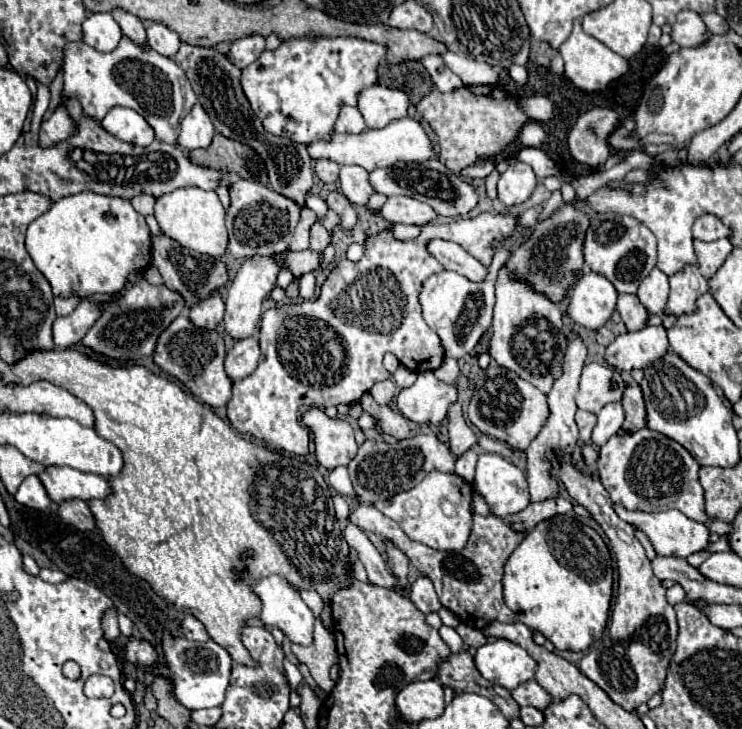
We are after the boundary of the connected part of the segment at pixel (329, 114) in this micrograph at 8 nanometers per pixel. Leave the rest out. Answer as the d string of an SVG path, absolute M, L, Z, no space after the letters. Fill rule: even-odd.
M352 36L288 38L276 50L264 50L256 62L242 70L242 90L266 132L308 146L318 140L330 140L342 106L356 106L360 92L378 82L378 66L386 56L388 48L384 44Z

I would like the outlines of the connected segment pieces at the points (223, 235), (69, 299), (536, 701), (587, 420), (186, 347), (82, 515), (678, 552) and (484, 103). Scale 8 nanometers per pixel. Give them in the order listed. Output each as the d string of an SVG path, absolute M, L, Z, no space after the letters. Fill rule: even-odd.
M178 188L156 200L154 216L166 236L176 240L184 248L192 248L200 254L222 258L228 246L228 232L224 226L224 208L214 190L202 188Z
M70 294L70 296L66 296L66 298L54 298L54 306L56 306L56 314L58 316L66 316L66 314L70 314L72 310L74 310L74 306L78 306L78 300L80 296L78 294Z
M528 680L528 682L520 684L518 688L514 688L512 698L520 706L534 706L538 710L544 710L552 702L552 696L536 680Z
M578 410L576 412L576 424L580 428L580 440L582 442L588 442L590 436L592 436L592 430L596 426L596 416L592 412L584 412L584 410Z
M178 316L158 338L154 350L154 362L166 370L170 376L176 376L194 396L212 408L226 406L232 398L232 380L224 370L226 346L224 336L218 330L196 328L188 316Z
M78 498L58 502L58 518L66 524L76 526L78 530L96 530L94 518L88 510L88 504Z
M614 506L618 510L618 516L622 520L626 520L628 524L632 524L634 528L642 530L658 556L680 556L680 558L686 558L694 552L700 552L706 548L708 544L708 528L696 520L690 520L688 516L684 516L680 510L662 510L662 512L640 512L640 510L626 510L626 508L620 508L620 506Z
M462 86L452 92L440 92L432 90L428 96L424 96L418 102L418 114L432 126L432 130L438 136L440 142L440 162L446 164L450 170L460 172L466 166L472 166L480 158L494 158L498 156L522 130L522 126L530 120L522 110L516 98L510 98L504 94L502 88L498 86Z

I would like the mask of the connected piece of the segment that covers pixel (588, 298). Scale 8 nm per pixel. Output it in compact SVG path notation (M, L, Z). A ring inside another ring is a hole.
M584 274L570 292L570 318L584 328L598 330L614 312L618 292L614 284L598 274Z

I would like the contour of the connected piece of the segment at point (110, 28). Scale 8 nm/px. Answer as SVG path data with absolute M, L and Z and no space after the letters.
M108 12L88 14L82 22L82 42L96 48L98 52L110 52L122 38L120 26Z

